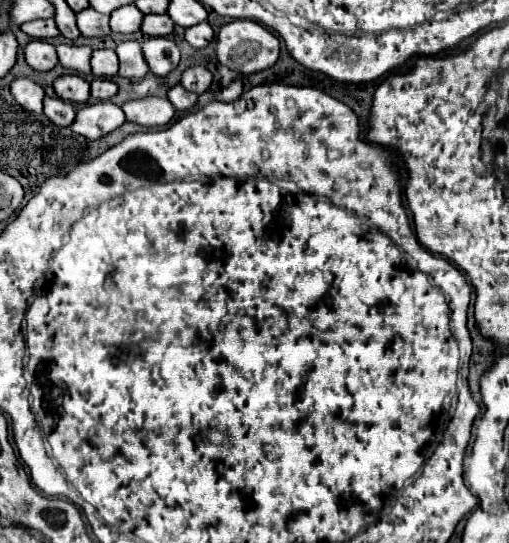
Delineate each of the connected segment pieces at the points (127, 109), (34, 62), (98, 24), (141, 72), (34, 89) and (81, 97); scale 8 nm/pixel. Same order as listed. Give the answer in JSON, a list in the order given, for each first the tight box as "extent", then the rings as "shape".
[{"extent":[121,98,175,128],"shape":[[[143,98],[143,100],[131,100],[121,106],[127,120],[145,128],[155,128],[155,126],[165,126],[175,114],[175,108],[169,100],[165,98]]]},{"extent":[25,40,57,72],"shape":[[[31,40],[25,46],[25,60],[27,64],[37,70],[37,72],[49,72],[55,68],[57,64],[57,54],[55,54],[55,46],[49,42],[41,42],[41,40]]]},{"extent":[77,8,111,36],"shape":[[[93,8],[77,12],[77,26],[79,26],[83,36],[107,36],[107,34],[111,34],[109,16],[101,14]]]},{"extent":[115,42,149,78],"shape":[[[123,42],[115,48],[119,56],[119,76],[123,78],[145,78],[149,72],[149,66],[143,58],[141,44],[139,42]]]},{"extent":[11,78,45,114],"shape":[[[17,78],[11,84],[11,94],[17,100],[17,104],[27,110],[27,112],[35,112],[35,114],[43,114],[43,98],[45,98],[45,90],[33,82],[31,78]]]},{"extent":[53,74,91,104],"shape":[[[75,74],[57,78],[55,84],[53,84],[53,88],[55,88],[57,96],[59,96],[61,100],[67,100],[67,102],[85,104],[85,102],[89,102],[89,98],[91,98],[89,82],[83,80],[81,76],[75,76]]]}]

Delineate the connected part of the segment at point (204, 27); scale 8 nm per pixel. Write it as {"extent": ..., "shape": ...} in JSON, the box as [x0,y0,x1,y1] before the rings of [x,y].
{"extent":[185,22,213,48],"shape":[[[207,22],[203,24],[197,24],[197,26],[191,26],[187,28],[185,32],[185,40],[193,46],[193,48],[205,48],[211,40],[213,40],[213,30]]]}

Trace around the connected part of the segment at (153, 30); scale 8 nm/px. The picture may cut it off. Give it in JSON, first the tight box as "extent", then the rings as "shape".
{"extent":[141,14,175,36],"shape":[[[167,14],[145,16],[145,24],[141,28],[143,28],[143,34],[149,34],[149,36],[169,36],[173,34],[175,22]]]}

